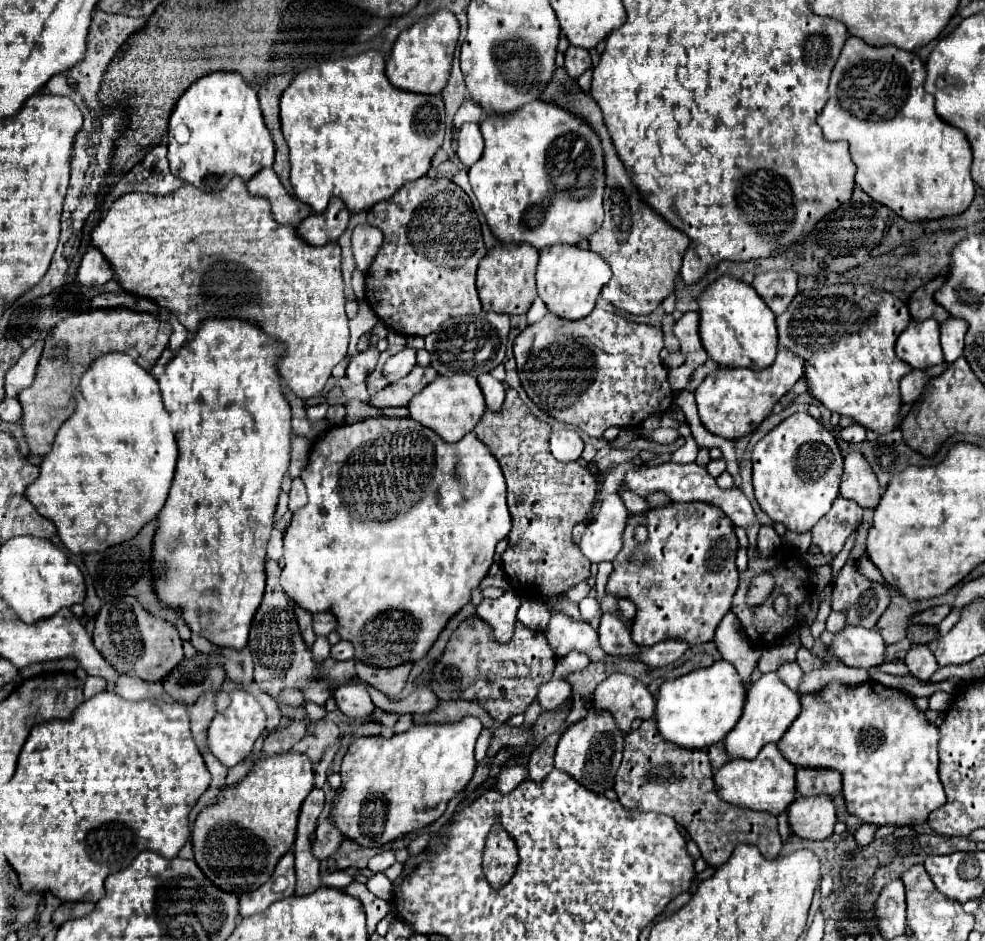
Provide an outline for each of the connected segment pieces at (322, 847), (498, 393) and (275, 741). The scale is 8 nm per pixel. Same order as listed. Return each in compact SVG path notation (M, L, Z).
M326 819L316 829L316 839L312 845L314 855L318 859L326 859L340 847L342 841L344 841L344 835L338 833L338 827L334 827L334 823L330 819Z
M490 373L486 375L478 375L478 385L484 393L484 399L486 399L486 405L492 409L492 411L498 411L502 401L504 401L504 385L500 381L496 381Z
M292 721L286 729L274 731L268 737L264 737L262 745L262 755L276 755L290 751L294 743L298 743L306 733L306 723L304 721Z

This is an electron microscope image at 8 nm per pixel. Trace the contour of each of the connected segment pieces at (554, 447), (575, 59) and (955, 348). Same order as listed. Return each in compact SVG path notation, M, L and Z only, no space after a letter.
M558 429L550 435L550 451L560 461L576 461L580 459L584 449L584 441L574 429Z
M570 45L564 53L564 67L566 67L566 73L572 77L572 79L578 79L592 63L590 63L590 53L588 49L582 49L582 47L574 47Z
M956 317L946 319L940 325L940 343L942 343L942 351L944 351L944 359L948 363L956 361L958 357L962 357L962 349L964 349L964 335L968 331L968 323Z

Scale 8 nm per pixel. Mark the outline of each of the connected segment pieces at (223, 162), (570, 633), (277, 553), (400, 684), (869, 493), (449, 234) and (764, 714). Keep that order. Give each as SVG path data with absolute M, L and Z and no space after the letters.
M216 71L204 75L202 79L194 81L184 95L178 99L168 125L168 161L170 171L180 177L182 181L202 189L202 191L220 191L230 183L232 177L242 177L248 181L260 169L272 167L274 163L274 141L270 131L264 125L256 91L248 81L234 71Z
M566 615L566 639L554 639L554 623L550 619L548 629L546 629L546 637L548 637L550 647L558 655L566 655L570 651L582 651L592 661L606 659L606 651L602 651L602 647L598 643L598 633L586 621L578 621L578 619L572 619Z
M273 529L268 545L266 545L266 558L278 561L283 555L283 532Z
M356 663L356 675L388 697L396 697L404 689L410 669L412 663L402 663L398 667L388 667L388 669L366 667L364 663Z
M850 451L844 457L844 475L840 483L840 495L860 503L860 507L876 507L880 501L880 485L874 471L866 463L864 455Z
M420 177L406 183L394 197L376 203L368 211L368 223L384 233L384 243L366 273L366 301L388 329L402 335L426 337L450 317L478 315L482 311L474 279L486 247L478 215L462 187L448 179Z
M776 671L764 673L758 681L754 681L748 687L742 717L724 739L728 755L754 759L766 743L778 743L798 715L800 715L800 693L786 687L782 679L778 679Z

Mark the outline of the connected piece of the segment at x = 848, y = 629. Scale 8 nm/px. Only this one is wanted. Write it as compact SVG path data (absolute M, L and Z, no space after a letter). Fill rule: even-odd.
M846 625L834 635L828 651L848 667L872 669L884 663L884 641L874 629Z

